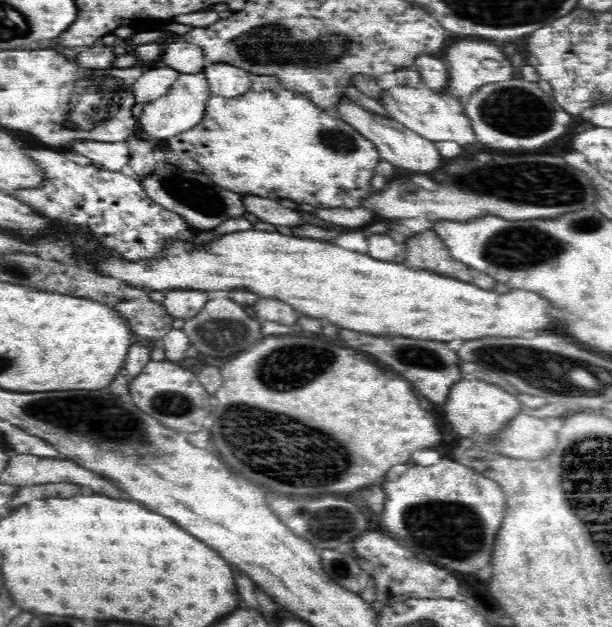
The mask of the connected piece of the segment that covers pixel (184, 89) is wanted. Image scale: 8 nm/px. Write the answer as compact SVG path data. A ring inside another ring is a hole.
M203 73L180 74L165 96L144 103L143 112L137 118L141 133L153 140L167 140L173 135L197 126L205 116L205 108L210 96L207 78Z

